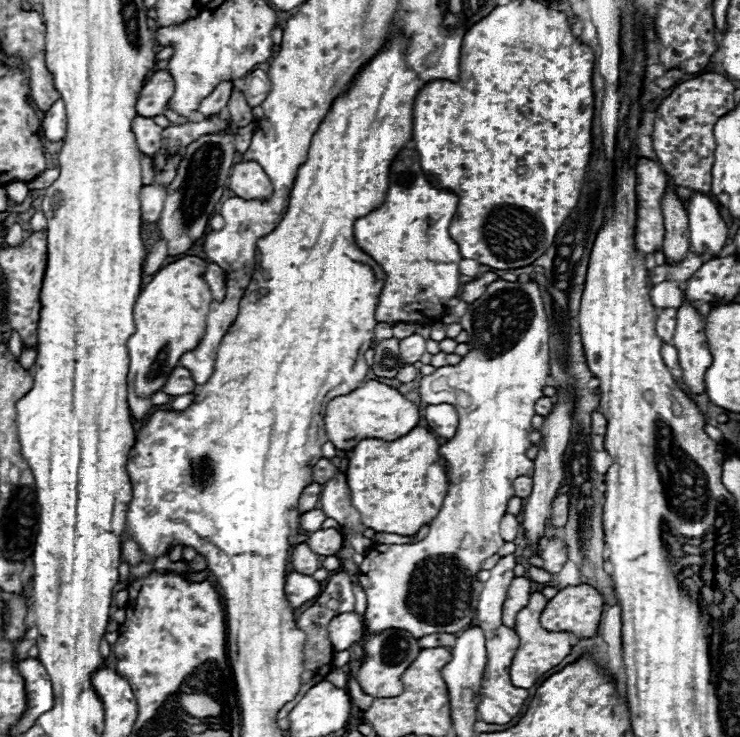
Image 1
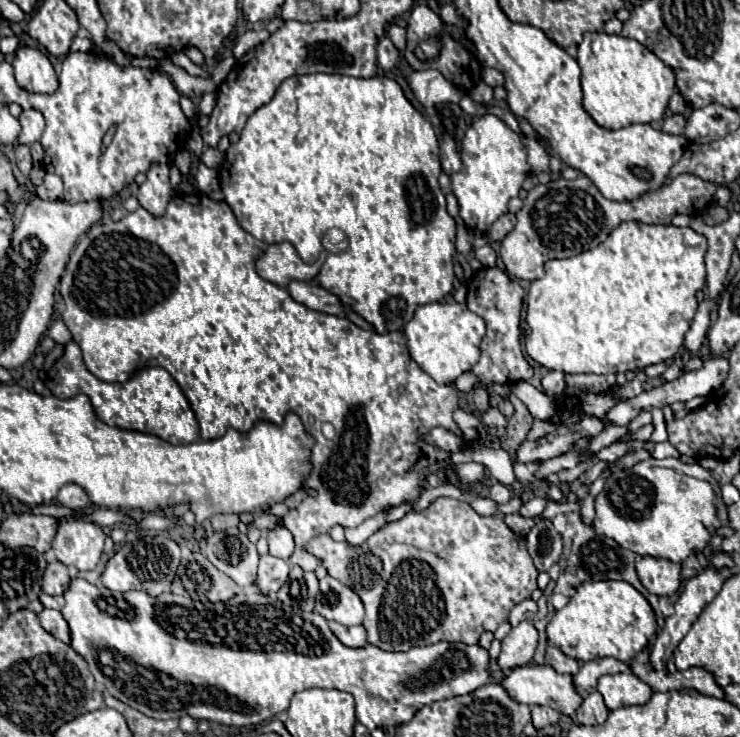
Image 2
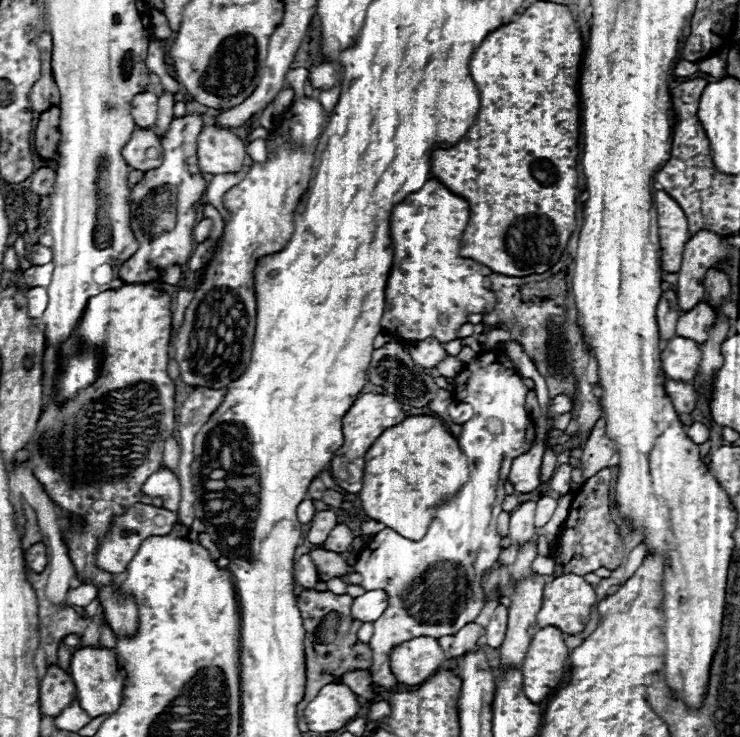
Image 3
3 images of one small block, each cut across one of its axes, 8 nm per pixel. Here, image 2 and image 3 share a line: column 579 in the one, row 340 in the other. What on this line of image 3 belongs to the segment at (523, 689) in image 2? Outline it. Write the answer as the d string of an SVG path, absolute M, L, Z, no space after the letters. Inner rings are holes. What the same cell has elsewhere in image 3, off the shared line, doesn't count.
M700 302L696 308L678 318L676 334L694 340L696 344L702 344L708 340L710 328L714 328L714 324L716 324L716 312L706 302Z

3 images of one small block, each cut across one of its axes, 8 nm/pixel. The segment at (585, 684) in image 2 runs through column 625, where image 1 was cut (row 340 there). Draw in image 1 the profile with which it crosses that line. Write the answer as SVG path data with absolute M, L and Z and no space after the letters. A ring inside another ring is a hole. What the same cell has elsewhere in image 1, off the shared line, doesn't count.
M674 308L660 310L658 320L656 320L656 334L662 338L662 342L672 344L672 336L674 336L674 324L676 324L676 310L674 310Z

